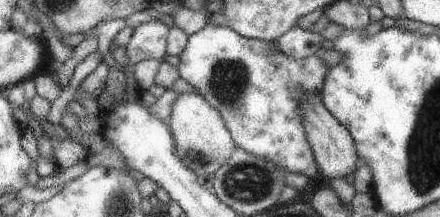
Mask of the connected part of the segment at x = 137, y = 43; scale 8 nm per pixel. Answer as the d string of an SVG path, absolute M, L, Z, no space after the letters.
M163 20L145 22L135 29L135 33L126 46L130 65L137 65L145 59L157 59L163 62L168 56L169 36L173 27Z

